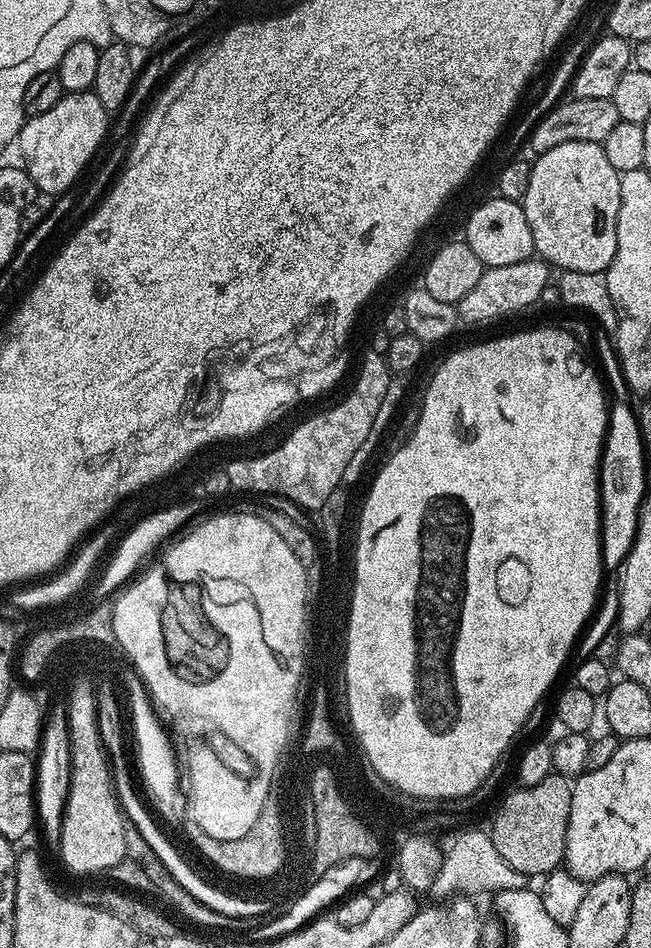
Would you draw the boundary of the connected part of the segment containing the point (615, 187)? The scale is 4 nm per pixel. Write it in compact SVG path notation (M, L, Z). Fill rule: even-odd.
M562 142L562 146L554 146L554 150L541 152L535 159L531 161L530 186L526 186L522 201L526 222L530 222L530 234L534 234L535 255L553 269L558 268L561 273L607 272L610 262L614 262L618 246L621 173L616 172L614 166L610 166L610 158L606 158L603 143Z

